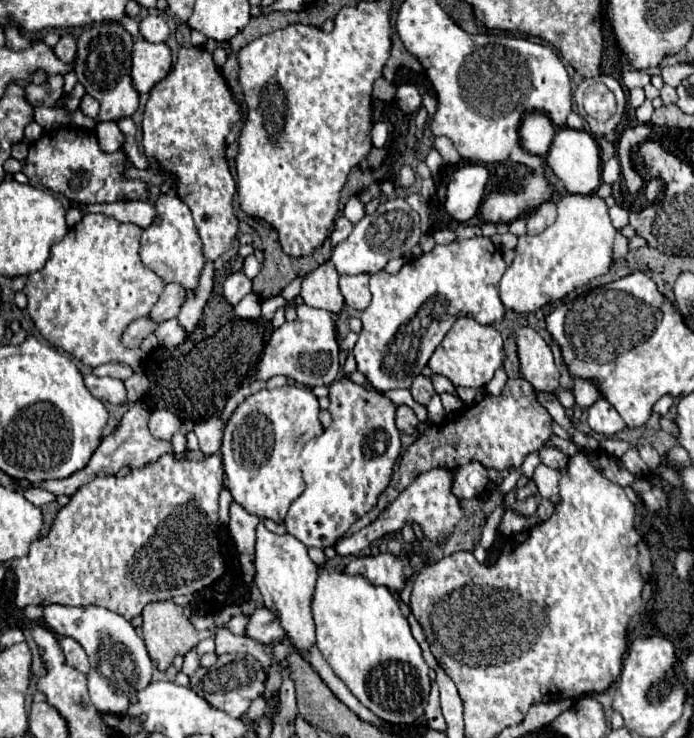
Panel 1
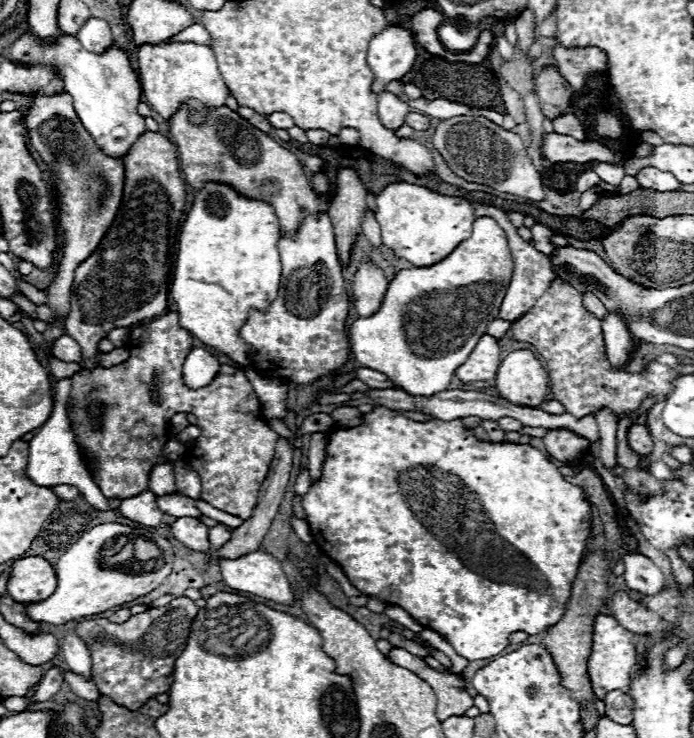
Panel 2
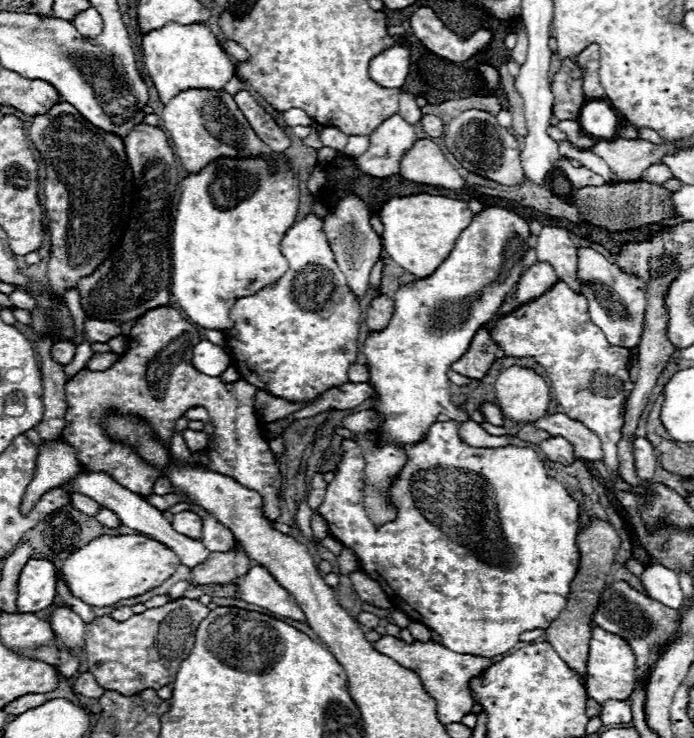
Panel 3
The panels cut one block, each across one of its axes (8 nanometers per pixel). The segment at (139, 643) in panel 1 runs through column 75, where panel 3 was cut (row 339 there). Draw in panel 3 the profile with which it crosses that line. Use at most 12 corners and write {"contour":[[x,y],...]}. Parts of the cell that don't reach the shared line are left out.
{"contour":[[578,248],[590,320],[614,346],[640,342],[646,286]]}

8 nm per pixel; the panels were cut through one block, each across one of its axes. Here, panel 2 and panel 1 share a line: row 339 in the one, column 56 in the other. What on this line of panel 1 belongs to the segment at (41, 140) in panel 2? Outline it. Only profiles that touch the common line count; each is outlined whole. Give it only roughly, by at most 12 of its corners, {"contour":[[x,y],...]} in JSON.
{"contour":[[64,34],[54,46],[54,54],[66,62],[74,62],[76,40]]}

